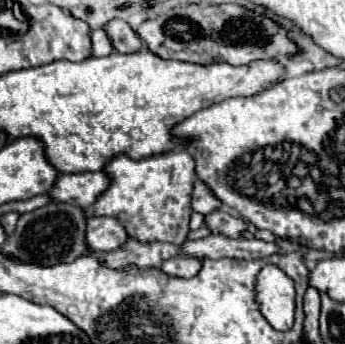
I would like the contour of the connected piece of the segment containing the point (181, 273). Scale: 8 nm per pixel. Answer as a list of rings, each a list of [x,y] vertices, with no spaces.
[[[174,256],[162,264],[162,270],[168,276],[176,276],[176,278],[192,278],[200,272],[200,268],[202,262],[198,258],[184,258],[184,256]]]

